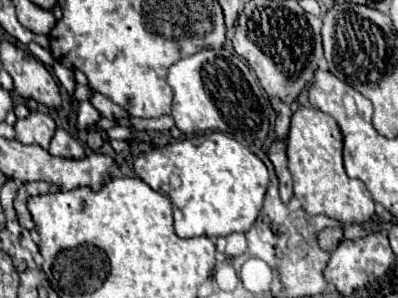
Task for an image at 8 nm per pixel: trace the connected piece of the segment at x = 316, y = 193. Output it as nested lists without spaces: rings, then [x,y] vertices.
[[[299,108],[291,118],[291,130],[287,138],[287,158],[289,158],[289,172],[293,176],[295,196],[301,200],[301,206],[309,214],[325,214],[341,224],[355,224],[365,222],[375,214],[375,202],[361,180],[353,180],[345,174],[343,168],[343,134],[335,118],[317,110],[317,108]]]

